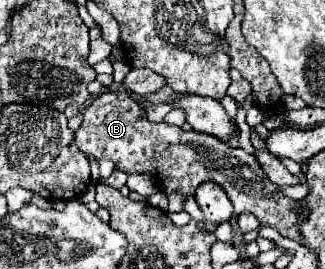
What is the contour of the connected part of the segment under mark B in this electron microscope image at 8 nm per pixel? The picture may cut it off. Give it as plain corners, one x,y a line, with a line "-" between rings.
107,90
90,98
84,110
84,122
76,132
76,146
86,156
116,162
118,170
126,174
156,176
158,188
166,196
176,190
192,196
202,182
212,180
226,190
236,214
248,210
260,218
260,224
272,226
284,238
298,242
298,214
306,214
304,200
290,200
284,196
282,190
266,178
262,166
258,166
258,160
252,154
244,152
242,148
234,150
210,134
196,130
184,132
182,128
166,122
148,122
146,112
130,98
126,90

